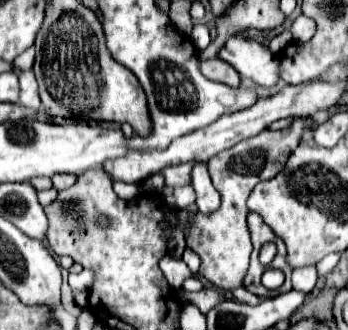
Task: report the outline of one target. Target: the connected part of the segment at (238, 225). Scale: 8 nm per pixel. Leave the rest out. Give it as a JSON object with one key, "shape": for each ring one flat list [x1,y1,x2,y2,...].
{"shape":[[297,117,287,129,281,131,261,131,257,137,245,139,237,143,235,147,217,153,211,157,209,165,209,175,213,179,215,189,221,193,221,207,215,213,209,215,195,215,193,225,184,228,185,209,177,213,176,227,180,227,185,235,187,245,201,257,201,267,199,275,205,277,209,283,213,283,219,289,233,289,243,283,243,273,247,273,249,265,249,255,251,255,251,237,247,229,247,197,253,191,253,187,261,181,273,179,283,167,287,157,295,151,299,145,303,133,311,129,313,119,311,117]]}

